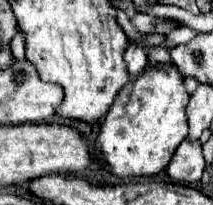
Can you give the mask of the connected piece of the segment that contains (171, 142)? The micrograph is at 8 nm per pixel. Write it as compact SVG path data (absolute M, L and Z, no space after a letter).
M154 64L132 76L110 106L96 140L108 170L120 178L154 176L164 170L178 144L188 136L188 102L184 76L172 64Z

